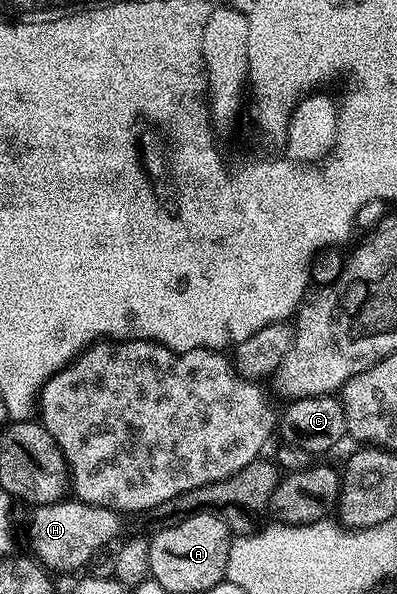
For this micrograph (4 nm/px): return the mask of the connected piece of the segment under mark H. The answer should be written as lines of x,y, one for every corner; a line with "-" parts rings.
64,498
56,504
38,505
32,512
35,513
31,516
30,551
51,574
86,569
97,550
114,545
124,535
124,517
120,513
105,506
86,504
84,500

